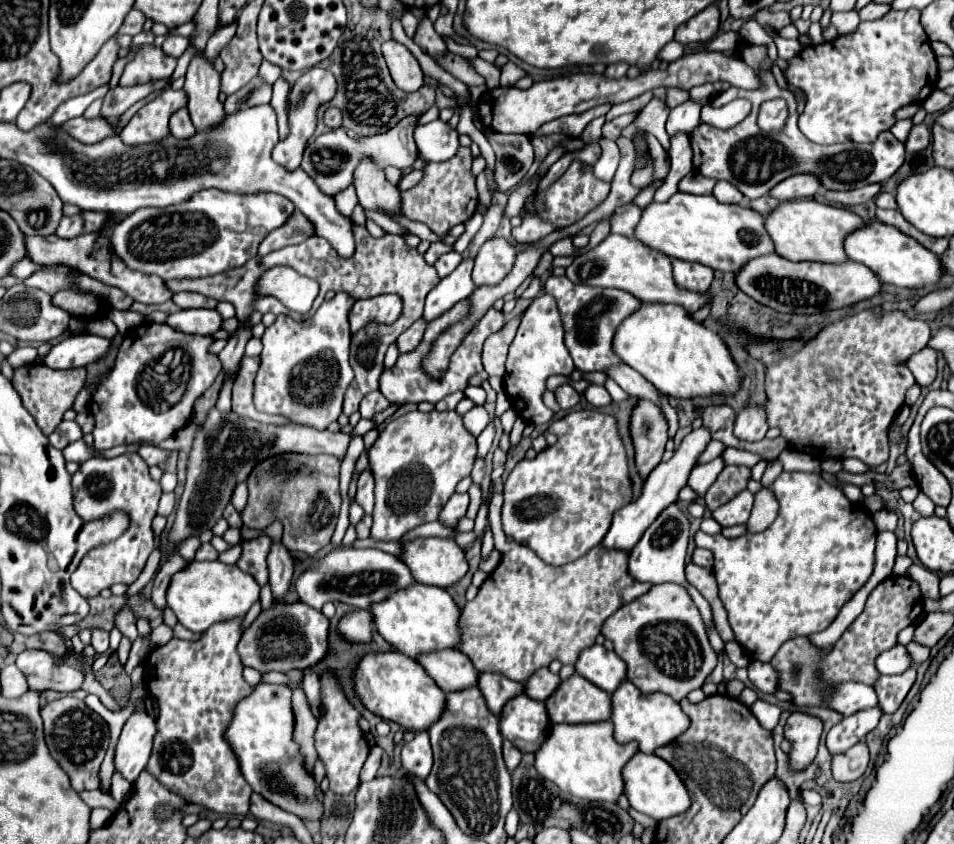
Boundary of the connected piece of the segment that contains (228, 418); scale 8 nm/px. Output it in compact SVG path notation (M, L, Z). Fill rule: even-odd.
M213 408L203 424L203 430L195 436L193 450L189 454L187 466L187 484L185 492L179 500L175 522L171 528L173 548L177 550L177 542L185 540L187 536L195 536L199 530L213 528L213 524L221 518L223 508L231 500L231 492L237 482L245 482L251 468L273 454L279 452L303 452L303 454L331 454L343 462L347 454L347 446L351 436L345 432L329 432L329 430L315 430L299 424L285 424L285 426L271 426L271 424L257 424L247 418L239 418L233 412L221 414Z

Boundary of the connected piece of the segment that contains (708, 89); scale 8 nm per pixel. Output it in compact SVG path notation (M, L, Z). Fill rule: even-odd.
M703 84L703 86L699 86L699 88L693 88L689 94L691 94L691 100L693 100L693 102L709 104L711 98L715 96L715 90L713 90L713 84Z

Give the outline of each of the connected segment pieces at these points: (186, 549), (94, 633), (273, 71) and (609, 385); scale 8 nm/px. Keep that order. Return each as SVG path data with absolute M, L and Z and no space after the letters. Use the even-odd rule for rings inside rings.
M187 538L187 542L183 542L183 544L179 546L179 554L185 556L187 560L193 560L193 556L195 556L195 548L199 548L199 540L195 540L195 538Z
M91 626L89 632L91 632L91 644L97 654L103 654L105 650L109 650L109 632L107 630L103 630L99 626Z
M263 60L261 68L259 68L259 78L261 78L265 84L273 86L273 84L281 78L281 68L275 66L275 64L271 64L271 62L267 62L267 60Z
M611 378L605 382L605 388L607 388L607 392L611 394L611 398L615 400L615 402L623 402L623 400L629 400L631 396L617 384L617 382L613 382Z

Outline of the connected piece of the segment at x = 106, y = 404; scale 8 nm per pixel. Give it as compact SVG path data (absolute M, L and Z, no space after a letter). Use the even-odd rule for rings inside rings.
M145 322L131 330L121 346L115 360L115 366L111 368L109 376L99 380L93 388L91 396L91 412L95 416L95 448L105 450L119 444L161 444L167 438L171 438L175 432L183 430L193 416L193 404L195 400L215 382L217 374L221 372L221 360L217 354L209 352L209 346L215 342L211 336L197 336L197 334L185 334L169 324L155 324ZM169 348L183 348L191 356L191 376L185 386L185 392L179 402L169 406L165 412L159 412L155 406L149 406L147 400L139 394L139 378L149 362L159 360Z

